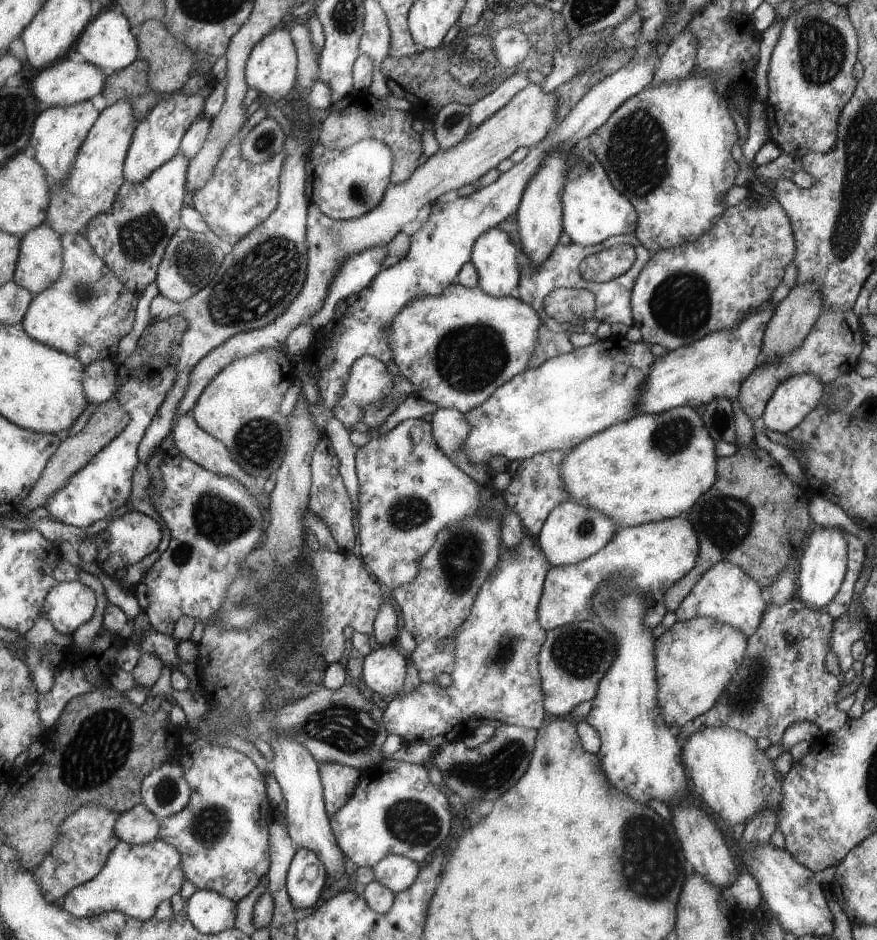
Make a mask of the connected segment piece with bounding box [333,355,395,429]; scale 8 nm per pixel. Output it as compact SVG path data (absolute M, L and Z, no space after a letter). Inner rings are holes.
M361 356L350 369L341 401L333 408L335 418L341 420L347 429L352 428L352 424L363 420L370 405L389 396L394 377L381 359Z

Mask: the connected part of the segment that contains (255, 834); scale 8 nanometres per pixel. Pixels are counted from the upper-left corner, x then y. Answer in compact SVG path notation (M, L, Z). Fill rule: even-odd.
M208 740L190 743L188 752L178 762L184 768L192 794L184 810L160 821L159 838L180 851L185 878L197 889L217 891L235 903L242 901L259 885L260 879L266 877L272 864L268 823L276 808L269 801L265 774L245 754Z

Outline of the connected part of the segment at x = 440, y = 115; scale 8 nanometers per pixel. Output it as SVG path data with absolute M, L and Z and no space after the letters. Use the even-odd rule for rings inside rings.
M452 101L441 108L432 120L434 136L442 151L452 149L468 136L471 128L470 107Z

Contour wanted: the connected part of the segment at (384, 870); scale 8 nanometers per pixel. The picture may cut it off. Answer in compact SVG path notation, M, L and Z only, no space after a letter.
M390 855L371 867L376 880L389 888L395 895L409 889L420 876L422 865L414 859Z

